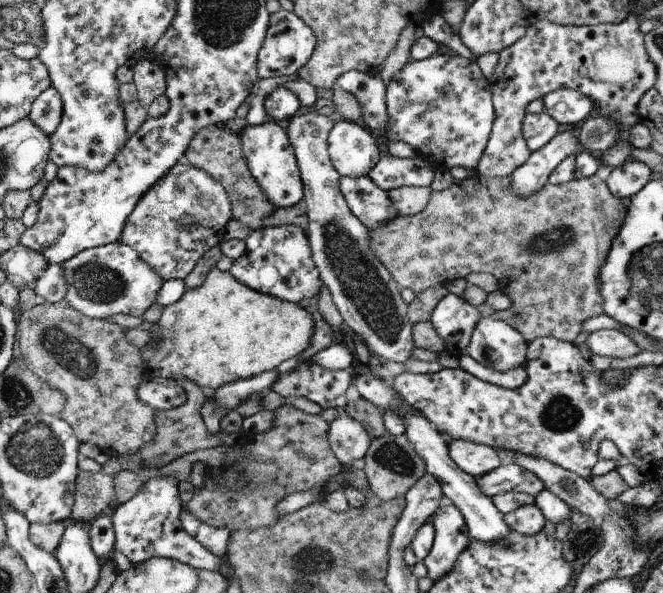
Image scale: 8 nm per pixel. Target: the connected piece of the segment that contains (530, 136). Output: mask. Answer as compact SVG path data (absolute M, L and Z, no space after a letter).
M546 112L525 113L522 120L522 134L530 152L543 148L562 128Z

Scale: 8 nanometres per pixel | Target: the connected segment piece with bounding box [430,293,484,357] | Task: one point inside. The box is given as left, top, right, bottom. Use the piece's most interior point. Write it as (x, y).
(454, 319)

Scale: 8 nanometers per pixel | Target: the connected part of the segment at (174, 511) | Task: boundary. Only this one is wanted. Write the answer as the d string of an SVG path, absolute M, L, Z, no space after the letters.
M170 476L152 478L134 498L125 504L115 505L113 526L116 533L116 543L113 550L121 552L133 565L145 563L150 558L163 557L181 561L197 571L218 572L222 566L222 560L182 527L183 504L181 503L178 483Z

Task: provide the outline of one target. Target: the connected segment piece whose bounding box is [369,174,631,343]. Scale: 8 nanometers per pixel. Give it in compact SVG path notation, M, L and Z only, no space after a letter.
M474 174L466 180L458 181L452 184L450 188L443 192L433 192L430 196L430 202L426 204L426 208L419 214L411 216L398 215L392 222L369 230L370 232L370 248L374 254L378 254L378 260L382 260L382 264L388 268L388 272L392 274L392 278L396 280L399 288L409 288L415 294L421 294L428 288L434 286L448 284L452 280L466 278L472 272L488 273L493 275L497 280L504 280L506 282L514 282L516 286L512 286L514 290L514 300L510 300L510 310L515 315L510 321L513 328L518 330L518 333L527 341L534 341L536 338L553 337L560 341L573 343L578 334L582 332L582 324L585 320L594 318L604 314L602 294L600 294L600 286L598 286L598 276L600 276L600 268L605 264L605 259L608 256L612 242L618 234L618 230L622 228L622 222L626 218L626 210L630 204L631 198L616 198L610 194L608 186L598 178L598 176L578 177L572 182L565 184L551 184L546 182L536 194L530 194L526 198L520 198L512 192L512 180L510 176L500 176L497 178L490 178L490 176L483 176Z

